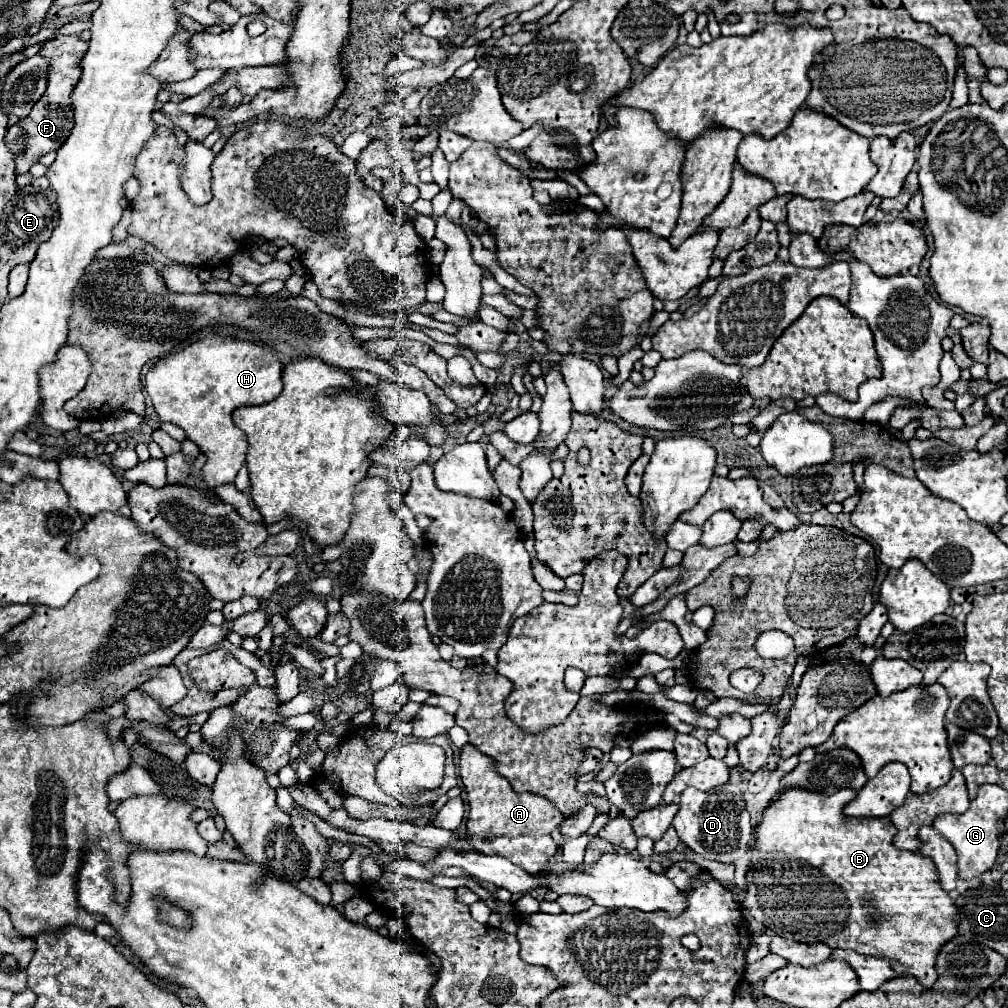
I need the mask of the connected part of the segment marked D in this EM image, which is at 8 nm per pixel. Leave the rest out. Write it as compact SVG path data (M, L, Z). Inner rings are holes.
M726 783L712 791L696 791L694 787L686 787L680 793L678 805L680 809L674 815L672 825L678 831L680 841L700 853L704 859L734 863L748 851L748 841L752 839L752 823L740 787L732 783Z

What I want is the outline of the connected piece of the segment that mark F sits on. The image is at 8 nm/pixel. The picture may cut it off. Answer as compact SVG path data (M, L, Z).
M64 35L64 37L54 37L42 43L40 57L48 59L48 87L44 95L36 101L32 107L30 115L14 123L8 133L6 133L6 145L14 153L16 161L16 173L28 173L28 169L46 153L58 151L60 145L68 139L72 127L74 127L74 109L70 105L70 93L74 85L80 79L80 59L84 51L88 49L88 41L76 37L76 35Z

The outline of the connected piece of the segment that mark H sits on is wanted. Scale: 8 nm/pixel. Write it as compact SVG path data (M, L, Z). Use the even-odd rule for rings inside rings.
M208 335L200 341L186 345L178 353L166 355L152 369L148 369L144 377L144 391L150 395L158 417L162 421L170 421L182 427L188 439L194 441L200 447L200 451L206 455L206 463L200 469L200 483L208 491L212 491L220 485L234 483L238 469L244 465L248 443L246 443L246 435L242 435L242 429L234 425L232 411L242 405L268 403L276 399L282 391L280 375L282 375L282 363L278 361L276 353L270 347L242 341L236 337L226 337L226 335Z

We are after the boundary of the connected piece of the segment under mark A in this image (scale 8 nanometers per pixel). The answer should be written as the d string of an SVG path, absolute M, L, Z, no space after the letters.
M466 743L460 751L460 779L468 793L470 815L466 821L468 841L474 851L488 855L502 855L514 865L522 867L526 873L538 875L546 869L548 859L556 855L558 845L551 837L556 827L564 821L560 809L550 799L534 793L516 793L508 779L504 779L496 771L496 761L488 759L482 751L476 751L470 743Z

